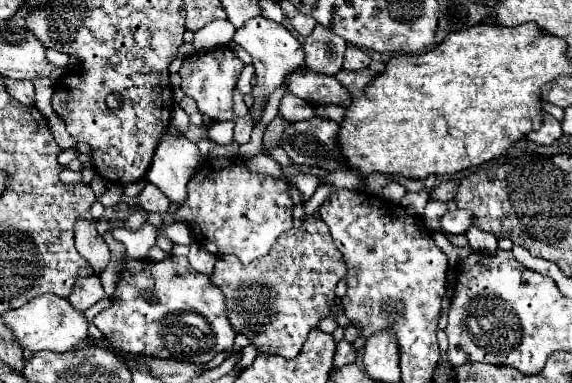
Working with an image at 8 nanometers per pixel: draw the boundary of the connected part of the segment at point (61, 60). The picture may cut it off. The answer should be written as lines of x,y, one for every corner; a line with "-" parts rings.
47,49
47,59
49,59
49,63
53,63
57,67
67,67
69,65
67,53
61,53
61,51
55,51
55,49

